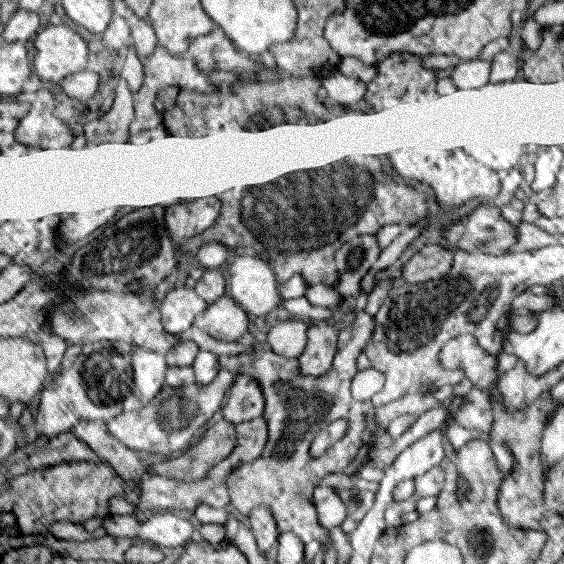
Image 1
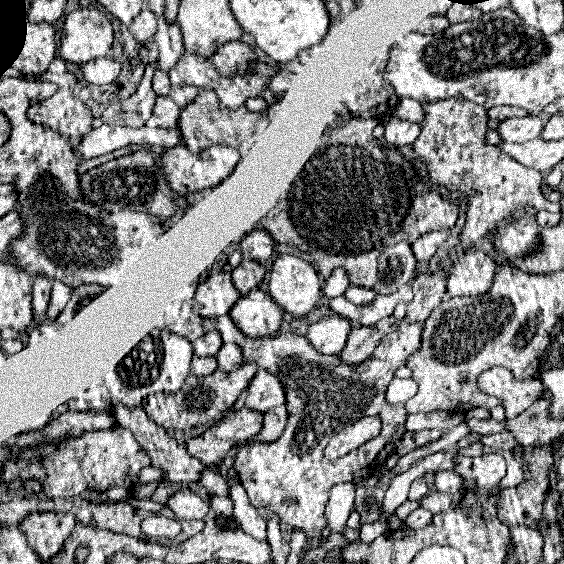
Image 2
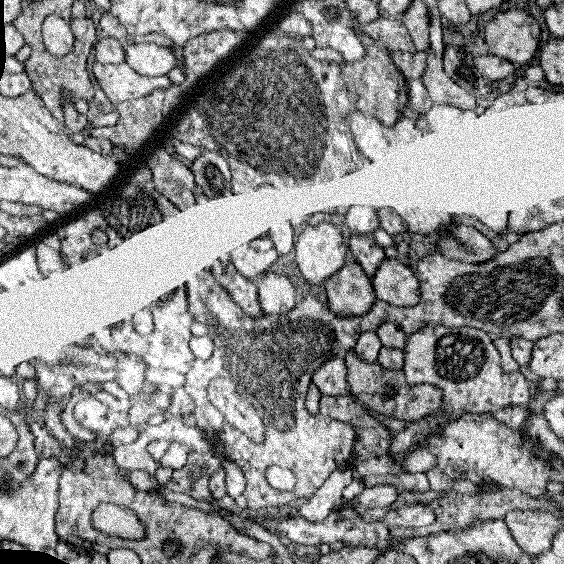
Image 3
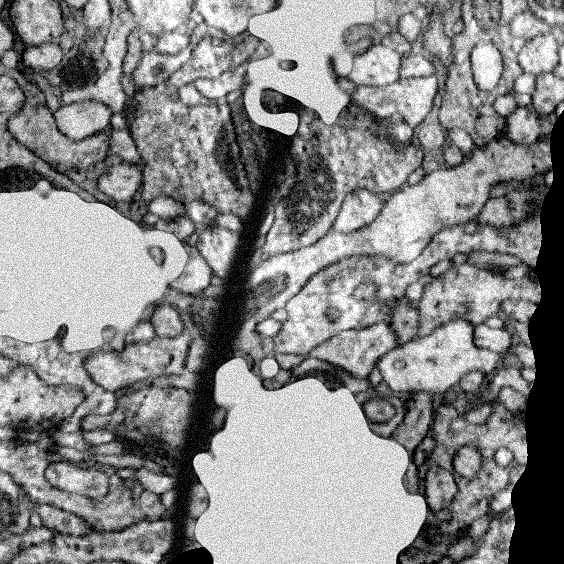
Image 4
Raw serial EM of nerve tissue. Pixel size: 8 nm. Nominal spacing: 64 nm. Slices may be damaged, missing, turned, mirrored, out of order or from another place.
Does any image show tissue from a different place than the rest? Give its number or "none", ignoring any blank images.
none

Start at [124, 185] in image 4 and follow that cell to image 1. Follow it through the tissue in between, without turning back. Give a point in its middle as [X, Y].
[186, 220]

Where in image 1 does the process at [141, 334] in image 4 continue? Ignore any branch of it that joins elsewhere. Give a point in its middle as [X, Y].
[176, 378]

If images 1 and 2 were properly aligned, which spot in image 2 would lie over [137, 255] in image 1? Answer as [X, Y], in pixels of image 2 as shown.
[139, 192]

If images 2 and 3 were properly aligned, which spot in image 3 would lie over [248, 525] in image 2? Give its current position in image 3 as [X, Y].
[320, 509]

